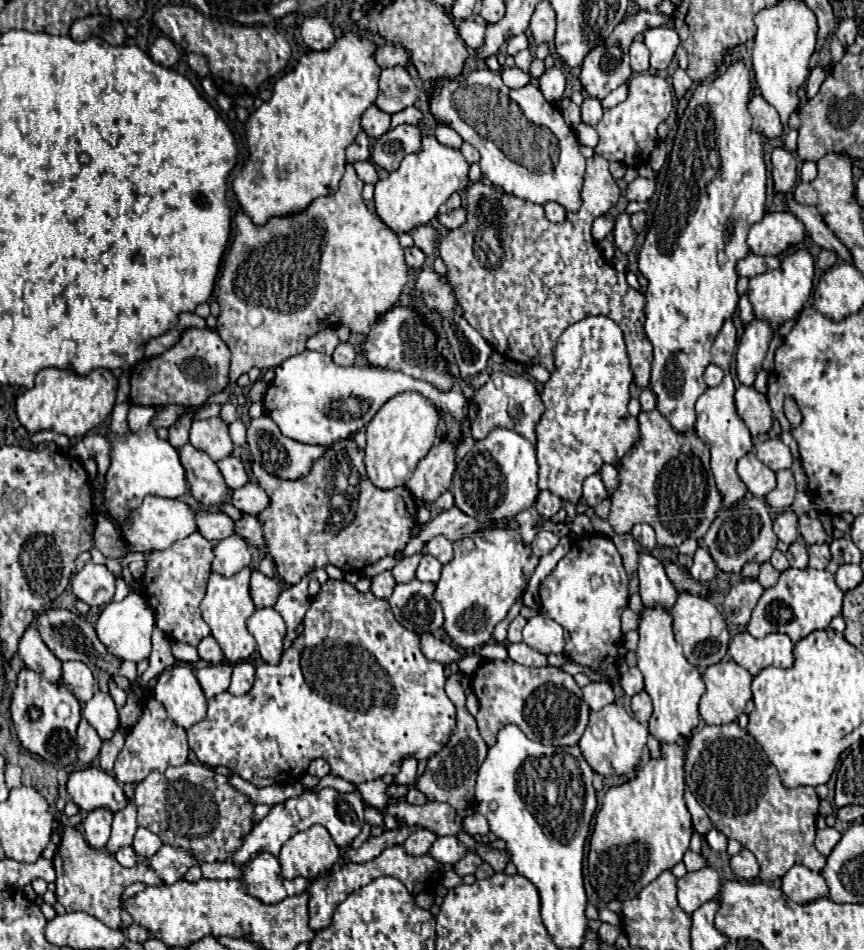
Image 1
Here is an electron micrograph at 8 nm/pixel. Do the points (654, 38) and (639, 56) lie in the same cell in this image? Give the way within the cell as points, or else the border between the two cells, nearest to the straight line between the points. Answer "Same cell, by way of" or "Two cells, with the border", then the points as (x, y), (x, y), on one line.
Two cells, with the border (641, 38), (643, 42), (646, 44), (646, 47), (650, 50), (651, 57), (649, 60), (649, 64), (651, 69)

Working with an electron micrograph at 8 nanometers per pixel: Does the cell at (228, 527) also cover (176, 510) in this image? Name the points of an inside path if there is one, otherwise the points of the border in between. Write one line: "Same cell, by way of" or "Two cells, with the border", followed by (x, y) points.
Two cells, with the border (196, 510), (195, 518), (198, 526), (198, 532)

